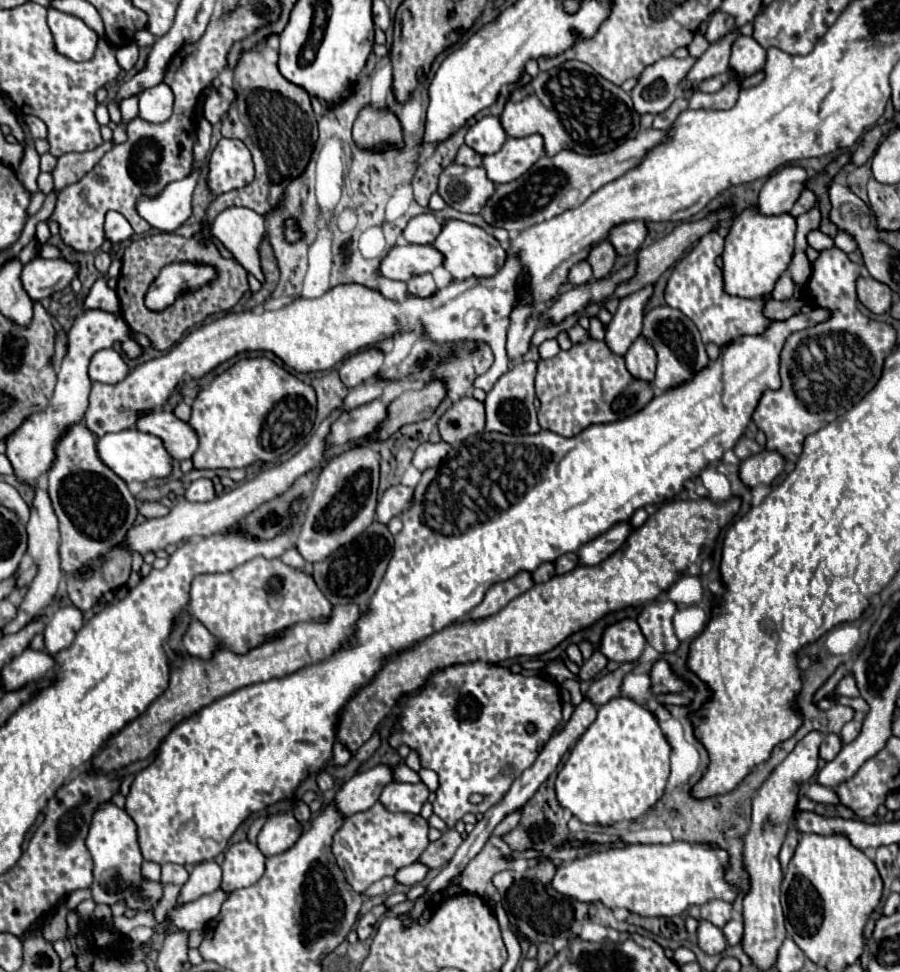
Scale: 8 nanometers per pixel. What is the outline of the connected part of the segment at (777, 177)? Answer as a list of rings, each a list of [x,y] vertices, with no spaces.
[[[786,166],[780,172],[772,174],[762,186],[758,196],[758,212],[762,216],[788,214],[804,188],[808,174],[798,166]]]

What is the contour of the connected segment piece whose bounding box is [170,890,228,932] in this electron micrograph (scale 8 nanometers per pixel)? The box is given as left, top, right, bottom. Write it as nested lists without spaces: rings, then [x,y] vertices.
[[[216,890],[190,904],[184,904],[180,910],[170,912],[170,920],[178,930],[184,930],[184,932],[204,930],[204,926],[218,916],[226,898],[228,898],[228,892]]]

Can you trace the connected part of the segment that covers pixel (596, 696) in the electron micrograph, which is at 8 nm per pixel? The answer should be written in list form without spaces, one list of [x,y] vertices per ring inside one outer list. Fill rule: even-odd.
[[[624,662],[620,664],[618,670],[602,676],[600,680],[594,680],[590,690],[586,692],[586,696],[596,704],[596,706],[604,706],[606,702],[610,702],[612,698],[620,696],[620,686],[622,686],[622,678],[632,672],[636,666],[636,662]]]

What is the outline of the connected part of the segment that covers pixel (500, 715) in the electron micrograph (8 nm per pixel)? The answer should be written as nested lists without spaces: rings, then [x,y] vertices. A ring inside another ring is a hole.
[[[480,660],[434,670],[420,692],[402,694],[396,706],[396,724],[390,732],[388,744],[392,748],[398,748],[402,744],[408,746],[410,750],[418,752],[422,768],[430,768],[438,774],[440,788],[436,790],[434,814],[440,816],[448,828],[454,828],[456,822],[462,820],[462,816],[468,812],[484,814],[488,808],[492,808],[492,804],[500,804],[504,792],[508,792],[512,782],[536,762],[540,750],[550,740],[556,726],[562,722],[562,700],[558,684],[554,684],[552,680],[546,682],[542,676],[514,674],[504,666]],[[528,722],[536,726],[534,734],[526,732]],[[506,764],[514,766],[514,772],[510,776],[500,774],[500,768]],[[474,792],[484,794],[482,804],[470,802],[470,796]]]

